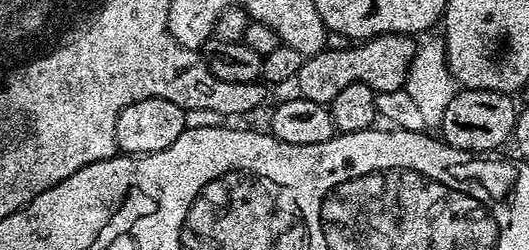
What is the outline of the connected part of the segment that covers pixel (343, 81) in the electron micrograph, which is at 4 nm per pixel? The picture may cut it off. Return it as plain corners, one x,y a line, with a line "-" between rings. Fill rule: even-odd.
377,35
375,39
359,42
357,45
351,45
346,49
339,51
327,49
319,55
309,56
298,71
297,94
303,99
311,99
317,103
329,105
336,97
336,93
340,93
340,89
348,89
348,85
353,83
368,85
376,93
403,89
406,85
406,75
409,73
410,66
416,56
416,44
414,45
414,43
415,40
408,35

